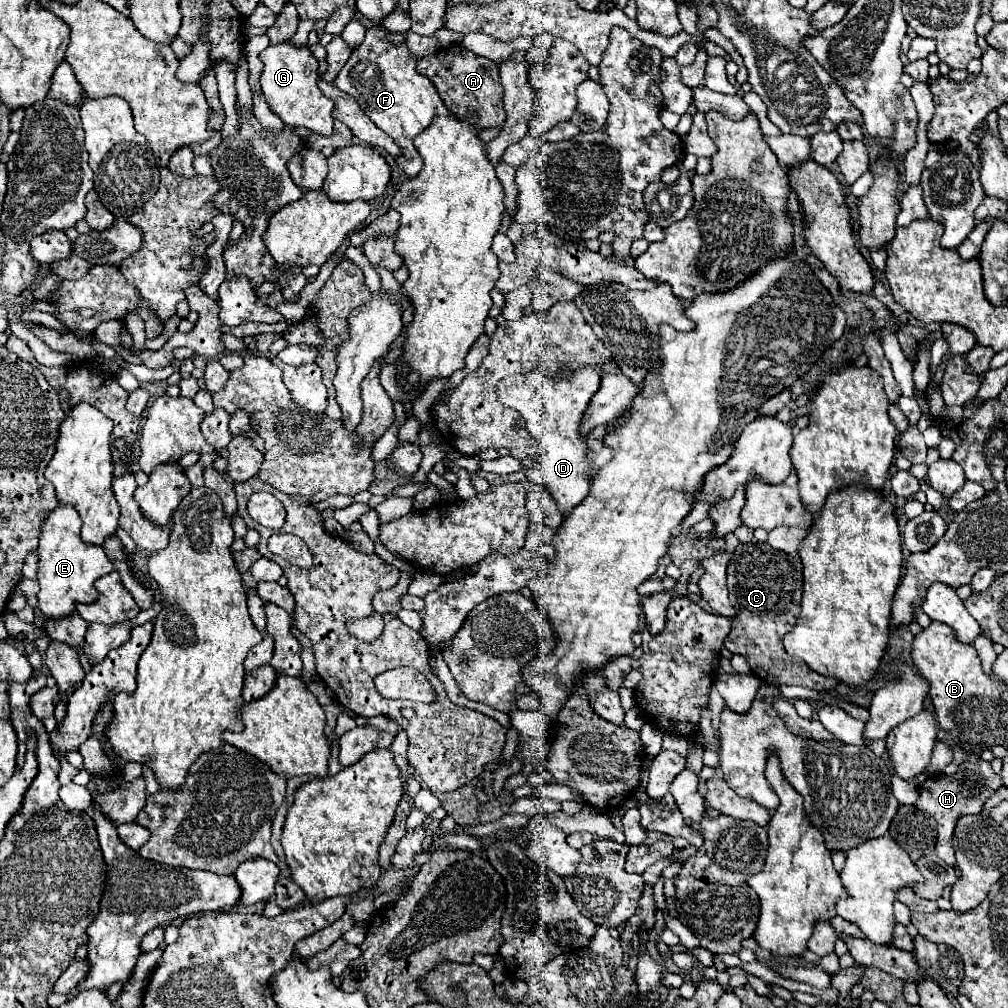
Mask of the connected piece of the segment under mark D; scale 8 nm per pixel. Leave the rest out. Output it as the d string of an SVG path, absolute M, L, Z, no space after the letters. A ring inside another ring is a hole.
M545 367L541 369L533 369L531 373L519 373L519 375L511 375L511 377L505 377L501 383L499 383L499 401L503 405L509 405L511 409L517 409L523 419L527 419L527 431L531 433L531 437L535 441L539 441L541 449L543 449L543 457L535 463L535 469L541 473L543 481L547 483L555 503L557 503L557 509L565 515L569 515L573 511L573 507L577 507L589 493L591 493L591 487L593 487L593 477L589 471L591 471L591 465L593 465L593 457L591 457L591 449L587 445L587 435L581 433L581 423L583 423L583 415L585 415L585 409L591 401L591 397L597 393L599 389L599 383L601 383L601 371L597 369L579 369L579 371L573 371L573 373L561 373L559 377L551 377L551 375L545 375L541 373Z

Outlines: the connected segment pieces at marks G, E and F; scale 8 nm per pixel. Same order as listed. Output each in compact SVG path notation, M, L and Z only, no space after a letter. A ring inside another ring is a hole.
M285 41L285 43L279 43L279 45L269 45L261 55L261 61L263 61L263 71L261 71L261 89L263 89L263 95L271 107L271 111L275 115L279 115L283 119L285 125L289 127L307 127L311 129L313 133L321 133L321 135L329 135L333 131L333 107L335 103L325 97L321 93L321 89L317 87L317 81L319 81L319 61L313 57L311 49L307 45L295 45L291 41Z
M61 503L49 511L45 523L41 525L41 535L39 535L39 609L45 617L57 619L71 615L75 611L75 603L91 603L97 599L97 589L95 581L107 573L113 571L111 559L105 555L101 545L89 545L81 541L79 537L81 531L81 517L73 505Z
M381 25L369 27L365 41L353 49L349 61L333 79L333 87L349 93L359 103L361 111L399 145L405 161L397 163L409 177L415 177L423 167L423 159L415 151L413 137L425 131L435 115L449 115L449 111L441 97L435 93L429 77L417 73L417 57L411 55L407 43L401 41L393 45L389 35L391 31Z

